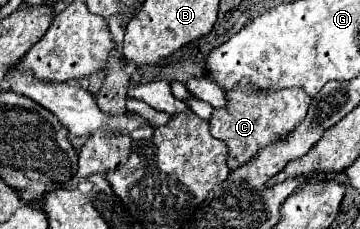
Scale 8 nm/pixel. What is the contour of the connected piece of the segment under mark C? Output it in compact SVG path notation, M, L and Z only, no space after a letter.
M239 83L233 91L225 91L227 105L223 109L213 109L209 129L215 139L221 139L227 145L227 163L229 169L237 169L251 161L259 147L265 147L281 135L289 133L295 125L299 125L307 113L311 97L301 89L281 89L281 91L261 91L251 83Z

